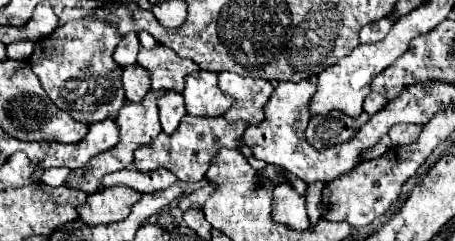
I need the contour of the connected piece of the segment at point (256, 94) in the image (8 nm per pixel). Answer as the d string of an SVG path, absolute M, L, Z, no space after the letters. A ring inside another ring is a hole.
M223 71L219 75L219 87L223 93L229 93L233 97L233 105L223 115L229 123L247 121L249 125L255 125L261 121L261 109L273 93L271 81L241 77L229 71Z

